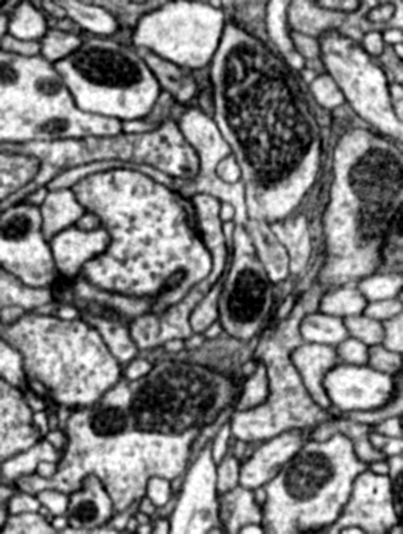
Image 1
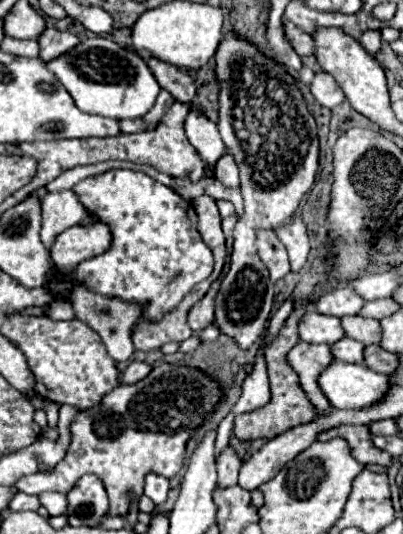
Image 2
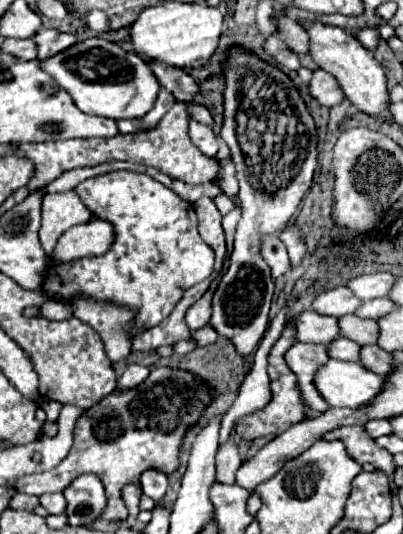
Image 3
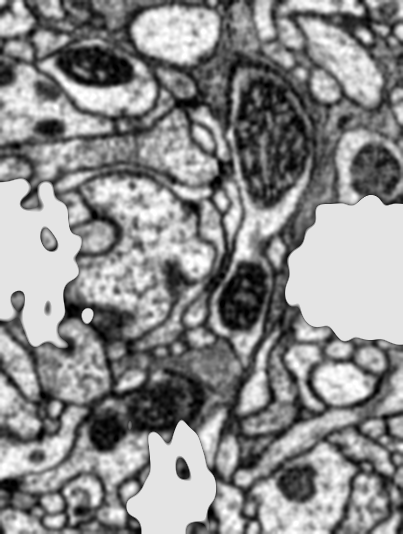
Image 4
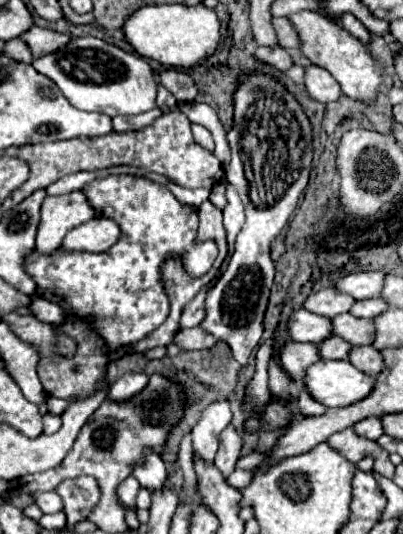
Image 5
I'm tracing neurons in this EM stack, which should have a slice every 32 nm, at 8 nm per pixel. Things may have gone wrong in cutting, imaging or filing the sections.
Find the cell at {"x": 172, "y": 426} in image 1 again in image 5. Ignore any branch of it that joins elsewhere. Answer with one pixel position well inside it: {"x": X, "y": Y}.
{"x": 112, "y": 441}

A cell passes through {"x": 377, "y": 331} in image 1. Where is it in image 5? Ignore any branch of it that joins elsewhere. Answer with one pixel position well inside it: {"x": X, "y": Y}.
{"x": 359, "y": 332}

